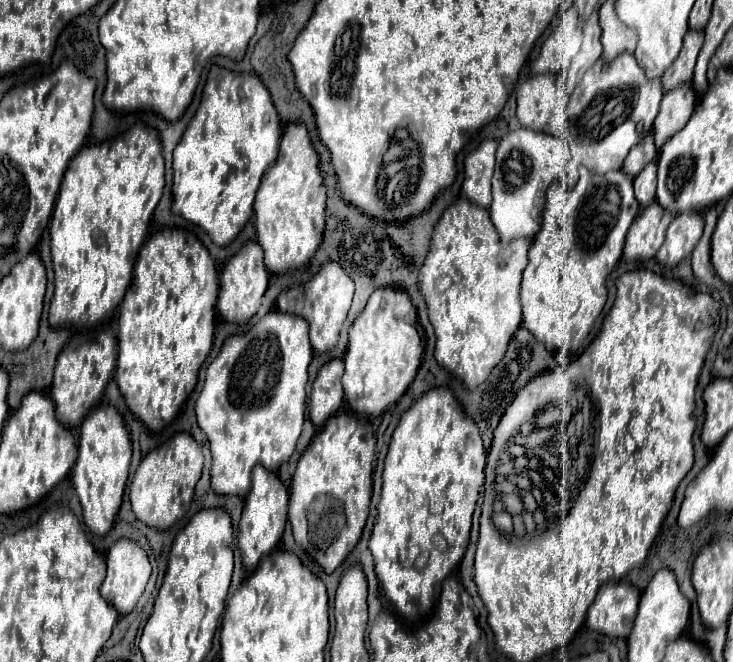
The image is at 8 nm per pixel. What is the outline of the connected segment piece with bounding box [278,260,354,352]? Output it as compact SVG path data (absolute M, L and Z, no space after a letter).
M330 260L324 262L308 282L282 290L278 296L278 310L306 318L310 324L310 342L314 352L326 352L334 348L334 344L338 342L338 332L348 314L352 294L354 294L352 278L342 270L338 262Z

